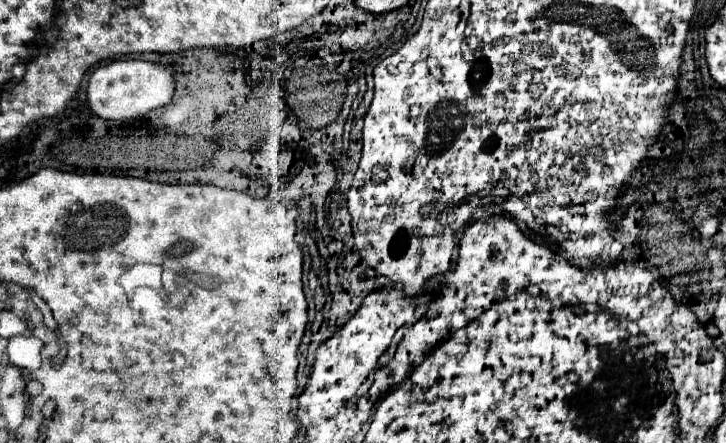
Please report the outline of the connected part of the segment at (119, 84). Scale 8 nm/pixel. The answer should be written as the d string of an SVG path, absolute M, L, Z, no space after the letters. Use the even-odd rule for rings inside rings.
M116 60L108 66L100 66L88 82L90 108L108 120L140 120L150 110L166 106L172 100L176 80L160 64L144 60Z

